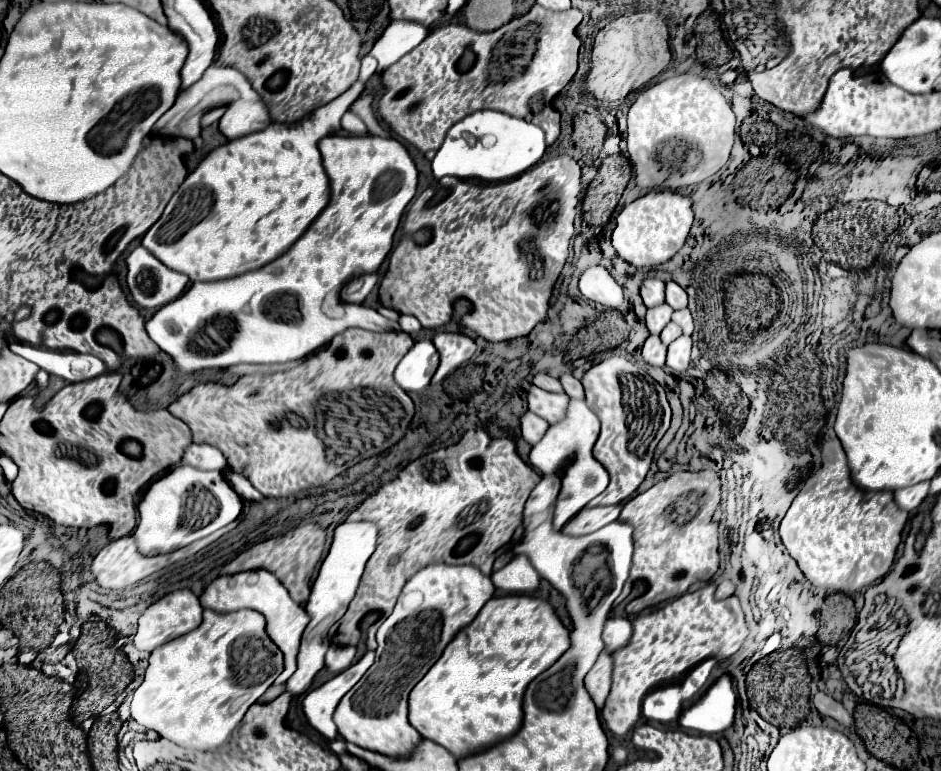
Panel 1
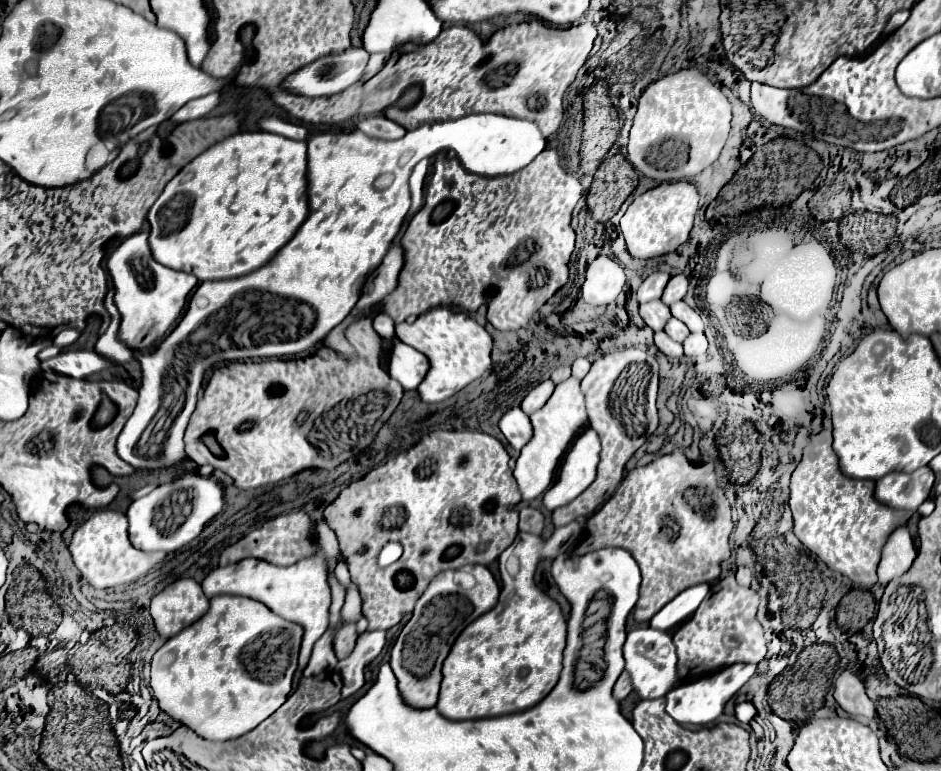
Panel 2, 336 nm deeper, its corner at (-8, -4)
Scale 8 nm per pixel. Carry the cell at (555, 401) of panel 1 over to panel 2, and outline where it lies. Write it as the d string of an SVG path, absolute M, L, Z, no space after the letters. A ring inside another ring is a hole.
M547 379L547 381L539 383L539 385L537 385L535 389L531 389L531 393L523 399L521 409L523 409L527 415L531 415L533 411L541 409L541 407L547 403L547 399L551 397L553 389L555 389L555 383L553 383L551 379Z

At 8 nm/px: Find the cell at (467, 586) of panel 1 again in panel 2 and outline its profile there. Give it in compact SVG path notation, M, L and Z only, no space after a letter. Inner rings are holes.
M465 565L461 571L471 573L477 579L477 585L463 589L455 583L455 571L443 571L437 579L431 581L427 591L415 605L415 611L407 625L401 629L393 649L391 649L391 667L399 679L399 689L403 699L413 707L433 707L439 699L441 687L441 665L451 651L457 635L479 615L493 609L499 599L499 585L491 571L485 565Z

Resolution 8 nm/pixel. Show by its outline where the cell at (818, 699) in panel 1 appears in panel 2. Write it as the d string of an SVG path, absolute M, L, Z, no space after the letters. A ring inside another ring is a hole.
M843 671L835 681L835 701L853 717L873 719L877 715L875 701L865 693L865 683L853 671Z

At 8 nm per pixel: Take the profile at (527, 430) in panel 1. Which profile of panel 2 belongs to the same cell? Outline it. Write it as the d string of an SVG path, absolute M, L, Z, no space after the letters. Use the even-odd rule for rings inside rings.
M513 407L509 409L501 419L499 419L499 429L505 435L505 439L509 441L509 445L513 449L521 449L533 435L529 417L521 411L521 407Z

